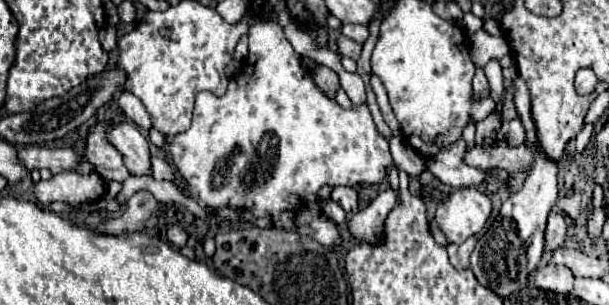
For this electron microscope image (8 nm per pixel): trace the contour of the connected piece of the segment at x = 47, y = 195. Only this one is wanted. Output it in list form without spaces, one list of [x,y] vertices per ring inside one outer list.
[[[62,172],[46,182],[38,182],[36,190],[42,204],[50,204],[54,200],[64,200],[66,204],[96,202],[104,196],[104,180],[98,174],[80,176],[76,172]]]

